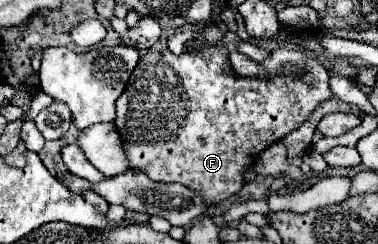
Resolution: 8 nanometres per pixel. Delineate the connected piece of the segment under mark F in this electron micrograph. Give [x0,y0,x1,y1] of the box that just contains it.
[115,47,333,203]

